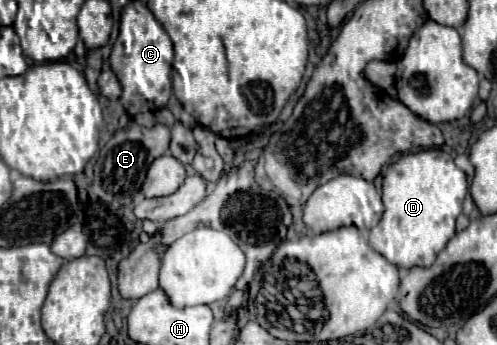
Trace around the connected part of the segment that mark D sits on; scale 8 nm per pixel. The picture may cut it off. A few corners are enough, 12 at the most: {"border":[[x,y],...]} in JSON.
{"border":[[430,148],[384,176],[370,246],[432,266],[456,234],[466,174]]}

